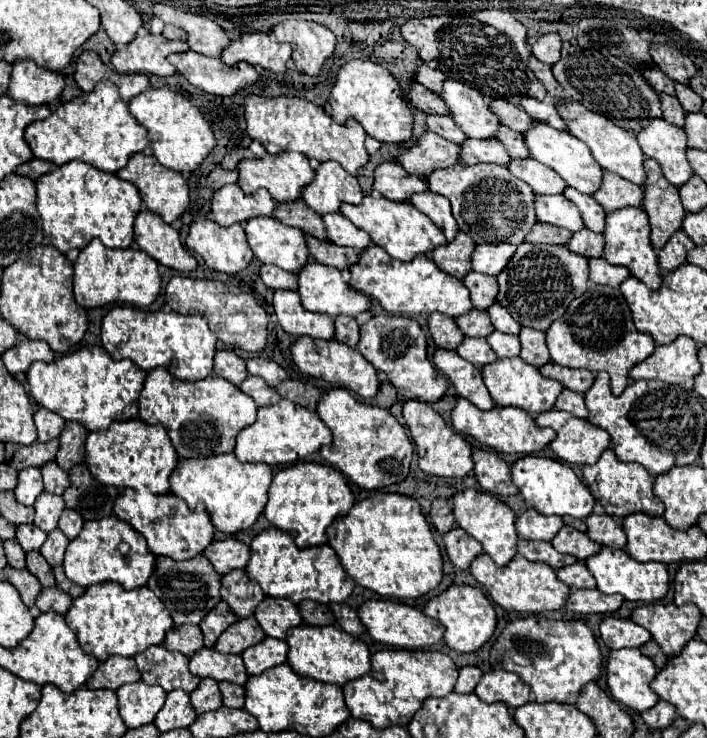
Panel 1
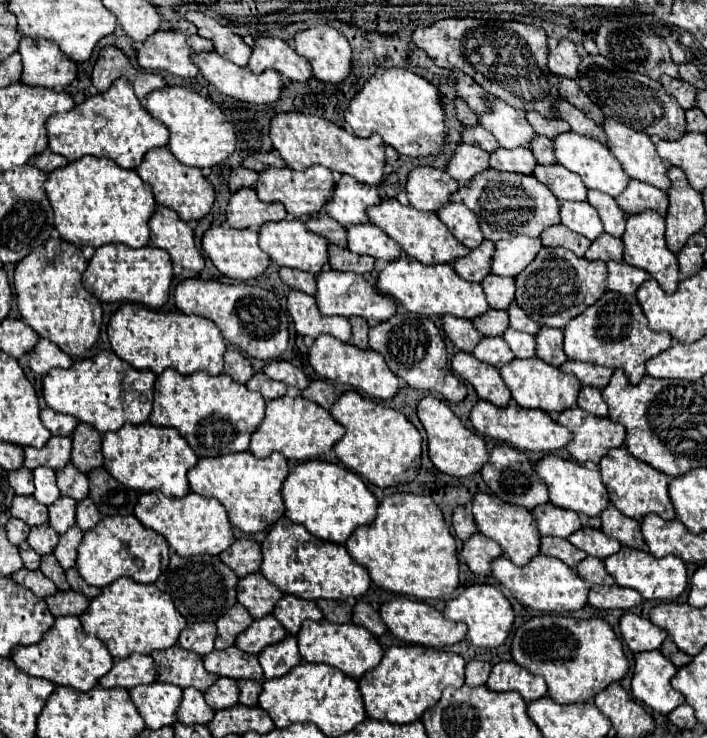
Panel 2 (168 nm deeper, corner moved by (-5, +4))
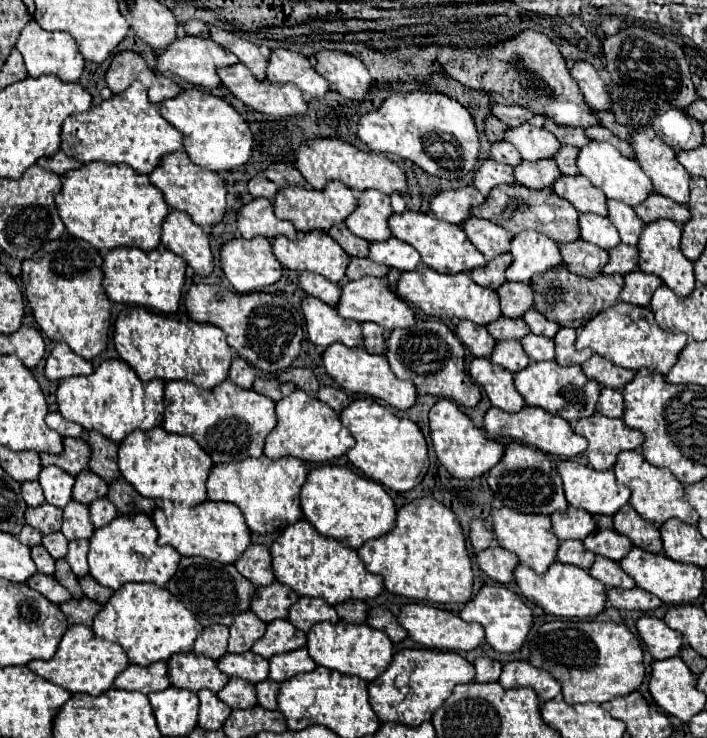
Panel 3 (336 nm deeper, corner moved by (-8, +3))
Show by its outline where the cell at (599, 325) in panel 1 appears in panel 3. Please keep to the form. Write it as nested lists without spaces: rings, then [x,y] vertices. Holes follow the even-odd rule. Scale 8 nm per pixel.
[[[618,302],[612,308],[600,312],[592,320],[588,320],[580,328],[576,348],[578,350],[590,348],[592,352],[596,352],[604,358],[610,358],[616,366],[622,366],[622,368],[630,368],[630,370],[648,368],[648,370],[654,370],[654,372],[668,374],[672,370],[672,366],[676,364],[676,360],[678,360],[682,348],[686,346],[686,342],[688,342],[688,336],[684,336],[684,334],[664,332],[656,324],[650,308],[640,308],[640,306],[634,306],[634,304]]]

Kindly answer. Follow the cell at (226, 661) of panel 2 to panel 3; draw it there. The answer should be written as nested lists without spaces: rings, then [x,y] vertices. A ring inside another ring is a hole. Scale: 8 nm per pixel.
[[[244,652],[244,654],[224,654],[218,660],[218,668],[222,672],[226,672],[228,676],[236,676],[236,678],[244,678],[252,684],[264,682],[268,678],[268,660],[254,654],[254,652]]]

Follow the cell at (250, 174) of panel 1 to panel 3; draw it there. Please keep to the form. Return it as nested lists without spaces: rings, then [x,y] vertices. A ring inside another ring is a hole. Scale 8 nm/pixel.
[[[328,182],[324,190],[314,190],[306,186],[288,186],[282,188],[274,200],[274,210],[280,220],[288,220],[294,224],[298,232],[312,232],[312,230],[328,230],[350,216],[358,204],[358,192],[346,188],[340,182]]]

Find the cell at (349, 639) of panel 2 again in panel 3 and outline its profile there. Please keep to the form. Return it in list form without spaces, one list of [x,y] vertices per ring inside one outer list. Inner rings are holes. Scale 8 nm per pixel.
[[[320,622],[308,632],[308,644],[306,644],[312,660],[318,666],[338,670],[342,674],[360,676],[366,682],[372,682],[384,668],[388,668],[392,660],[392,640],[386,636],[386,632],[376,630],[368,624],[348,624],[348,622]]]

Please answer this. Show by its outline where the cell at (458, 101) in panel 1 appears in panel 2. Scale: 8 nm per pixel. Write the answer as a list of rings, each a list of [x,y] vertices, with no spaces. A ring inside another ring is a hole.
[[[493,95],[483,97],[483,103],[487,105],[487,111],[479,115],[479,125],[493,133],[501,147],[529,147],[529,139],[535,135],[535,131],[527,123],[525,111],[515,109]]]

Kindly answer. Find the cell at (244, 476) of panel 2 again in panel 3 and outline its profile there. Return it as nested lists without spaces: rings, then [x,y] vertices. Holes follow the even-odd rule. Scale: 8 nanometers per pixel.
[[[260,456],[260,458],[238,460],[238,462],[216,464],[206,484],[208,500],[236,504],[242,510],[246,524],[252,532],[272,534],[304,518],[298,496],[302,484],[306,482],[306,476],[308,476],[306,462],[294,456],[286,456],[280,460],[270,460],[268,456]]]

